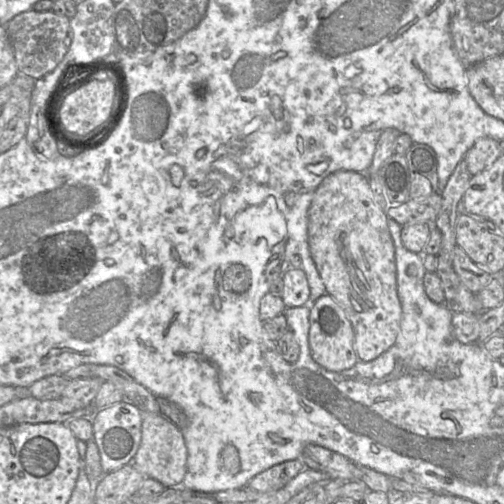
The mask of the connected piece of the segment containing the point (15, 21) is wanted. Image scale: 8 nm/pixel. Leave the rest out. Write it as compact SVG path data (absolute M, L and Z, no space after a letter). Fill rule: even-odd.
M51 11L20 13L4 25L14 50L18 72L39 79L53 71L68 52L73 38L70 19Z

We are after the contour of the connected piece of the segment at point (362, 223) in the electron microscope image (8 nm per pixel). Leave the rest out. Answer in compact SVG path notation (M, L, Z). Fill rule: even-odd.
M336 171L318 186L308 212L308 243L311 256L325 285L326 293L343 308L354 329L359 361L378 358L396 342L402 306L397 293L395 248L388 228L388 216L374 200L368 173Z

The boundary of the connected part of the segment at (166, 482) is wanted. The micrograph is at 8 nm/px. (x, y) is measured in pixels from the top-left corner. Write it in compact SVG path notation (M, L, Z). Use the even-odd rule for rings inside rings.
M141 413L141 443L132 464L145 477L160 482L165 488L180 486L186 474L187 448L180 428L161 414Z

